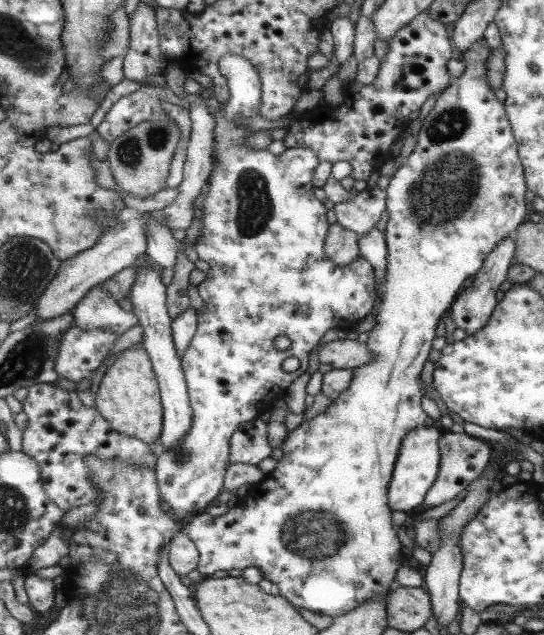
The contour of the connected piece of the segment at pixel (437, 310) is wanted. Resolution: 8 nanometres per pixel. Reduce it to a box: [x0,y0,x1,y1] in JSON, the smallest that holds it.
[180,41,525,617]

